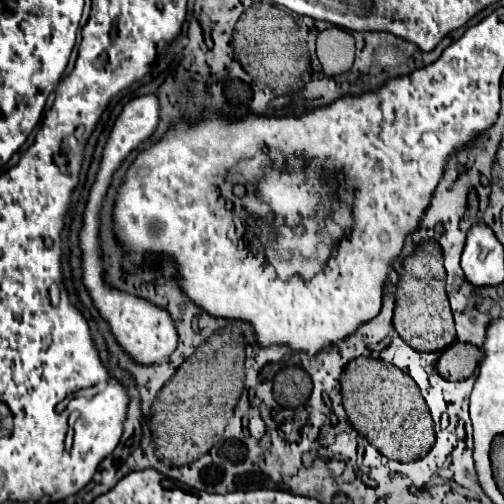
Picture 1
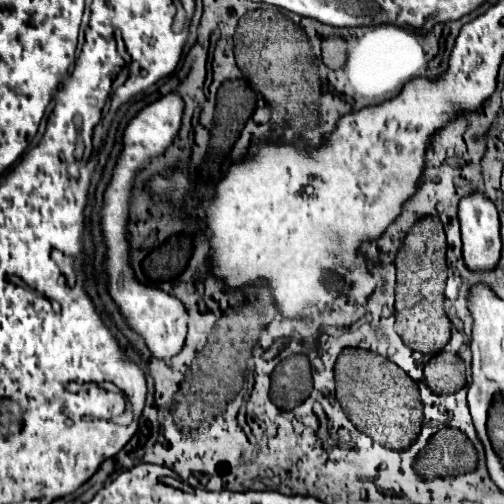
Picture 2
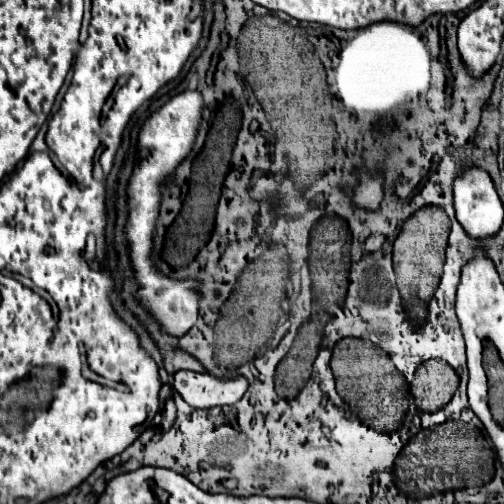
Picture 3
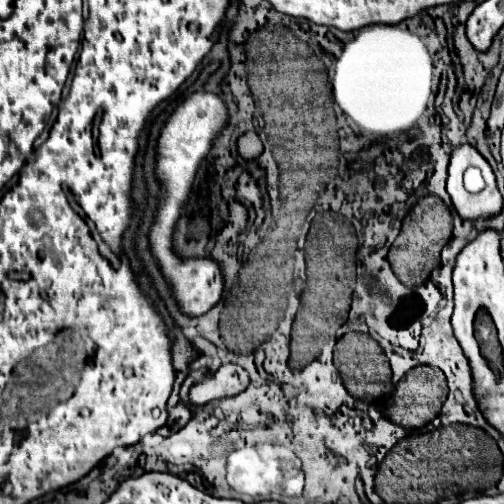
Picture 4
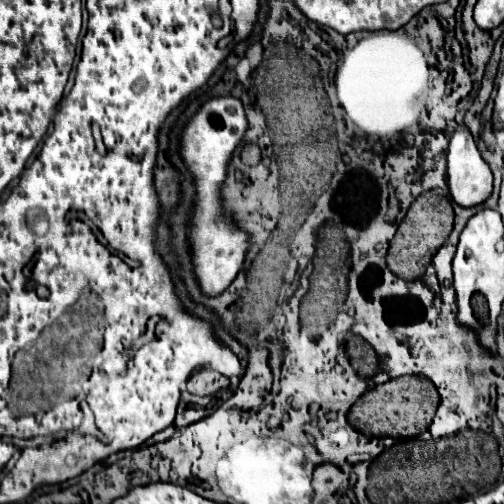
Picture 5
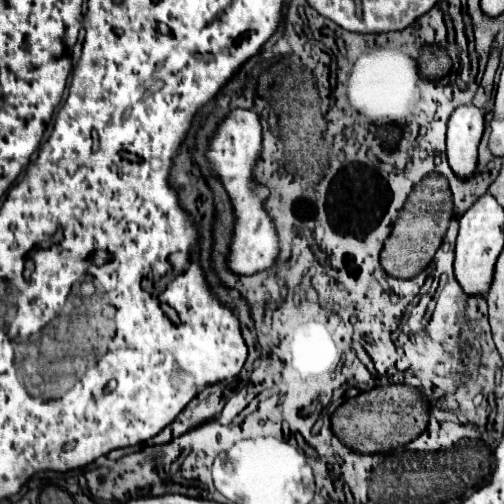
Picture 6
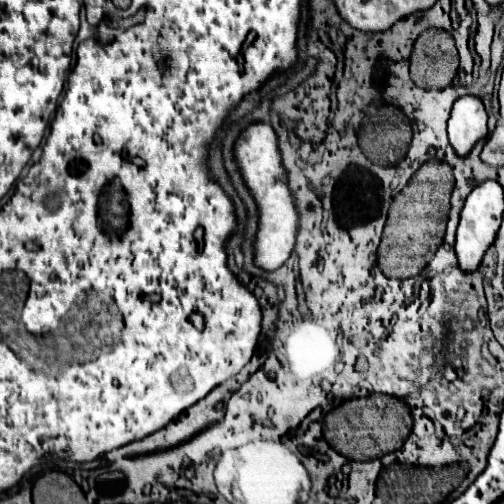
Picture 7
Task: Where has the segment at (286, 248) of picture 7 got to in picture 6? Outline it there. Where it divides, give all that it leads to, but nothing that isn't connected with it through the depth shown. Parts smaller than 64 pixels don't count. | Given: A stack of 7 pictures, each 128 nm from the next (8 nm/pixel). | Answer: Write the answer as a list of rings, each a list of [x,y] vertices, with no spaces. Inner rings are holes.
[[[234,110],[216,130],[210,148],[208,160],[228,190],[234,212],[236,212],[236,230],[232,236],[228,264],[236,274],[256,274],[272,268],[280,254],[280,238],[276,224],[268,210],[264,210],[264,200],[268,200],[268,188],[254,178],[254,168],[262,152],[262,124],[260,116],[252,110]]]

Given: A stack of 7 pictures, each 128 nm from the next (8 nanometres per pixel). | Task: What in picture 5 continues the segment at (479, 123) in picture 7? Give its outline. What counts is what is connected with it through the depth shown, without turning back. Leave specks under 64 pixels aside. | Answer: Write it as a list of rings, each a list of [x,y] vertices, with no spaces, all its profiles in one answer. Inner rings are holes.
[[[462,124],[462,128],[454,130],[450,138],[450,148],[448,148],[448,186],[450,186],[450,196],[456,204],[460,206],[476,206],[482,204],[488,194],[492,192],[492,172],[484,158],[480,156],[480,150],[476,146],[476,140],[472,132]]]

